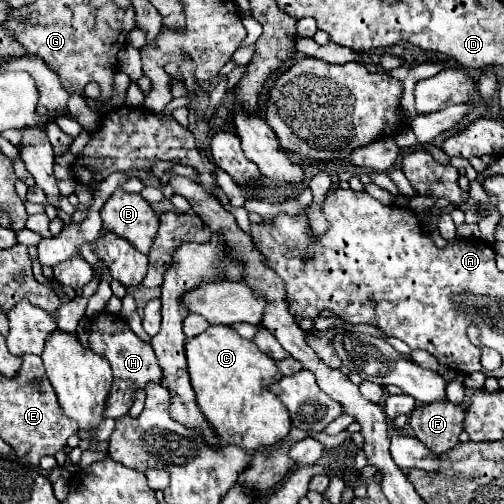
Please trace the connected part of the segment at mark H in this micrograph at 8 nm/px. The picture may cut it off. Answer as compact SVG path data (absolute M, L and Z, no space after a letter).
M100 314L98 318L94 318L90 322L92 332L90 332L90 348L96 354L102 354L112 368L112 392L108 394L108 404L104 404L104 418L120 418L124 414L128 414L132 402L134 402L134 392L138 388L144 388L146 382L160 382L162 378L162 370L158 366L156 354L152 350L150 344L142 342L128 326L128 322L124 322L120 316L114 314Z

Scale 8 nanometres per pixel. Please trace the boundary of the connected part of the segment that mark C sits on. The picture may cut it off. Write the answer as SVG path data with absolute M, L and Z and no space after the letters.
M210 326L204 334L192 338L186 342L186 356L188 356L188 372L190 382L196 394L196 404L200 406L202 414L210 422L210 426L216 430L216 434L228 442L236 444L238 448L244 448L248 454L254 454L258 448L268 448L280 440L284 440L290 434L290 416L280 398L272 392L268 392L268 384L282 378L276 362L268 358L264 352L252 344L252 340L240 338L230 326Z

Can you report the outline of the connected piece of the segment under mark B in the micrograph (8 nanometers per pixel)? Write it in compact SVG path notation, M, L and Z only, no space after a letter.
M118 188L104 204L100 216L104 228L128 240L142 254L148 254L160 224L158 216L140 194L128 194Z

